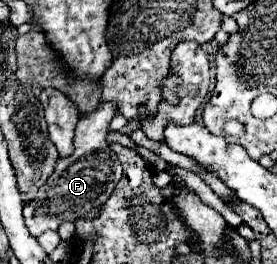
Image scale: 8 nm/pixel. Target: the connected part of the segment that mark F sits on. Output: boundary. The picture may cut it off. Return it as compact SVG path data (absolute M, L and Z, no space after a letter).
M102 103L96 107L94 113L80 119L76 125L74 135L74 153L68 157L58 157L54 173L44 183L40 195L28 203L24 203L24 219L30 235L40 237L44 231L58 231L58 227L66 221L76 221L84 213L100 207L110 193L114 191L116 183L122 177L122 167L106 143L108 125L116 115L116 105Z

